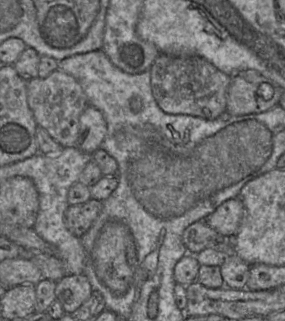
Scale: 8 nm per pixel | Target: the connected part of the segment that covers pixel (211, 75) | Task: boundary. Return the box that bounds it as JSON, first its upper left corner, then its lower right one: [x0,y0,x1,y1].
[150,54,232,119]

